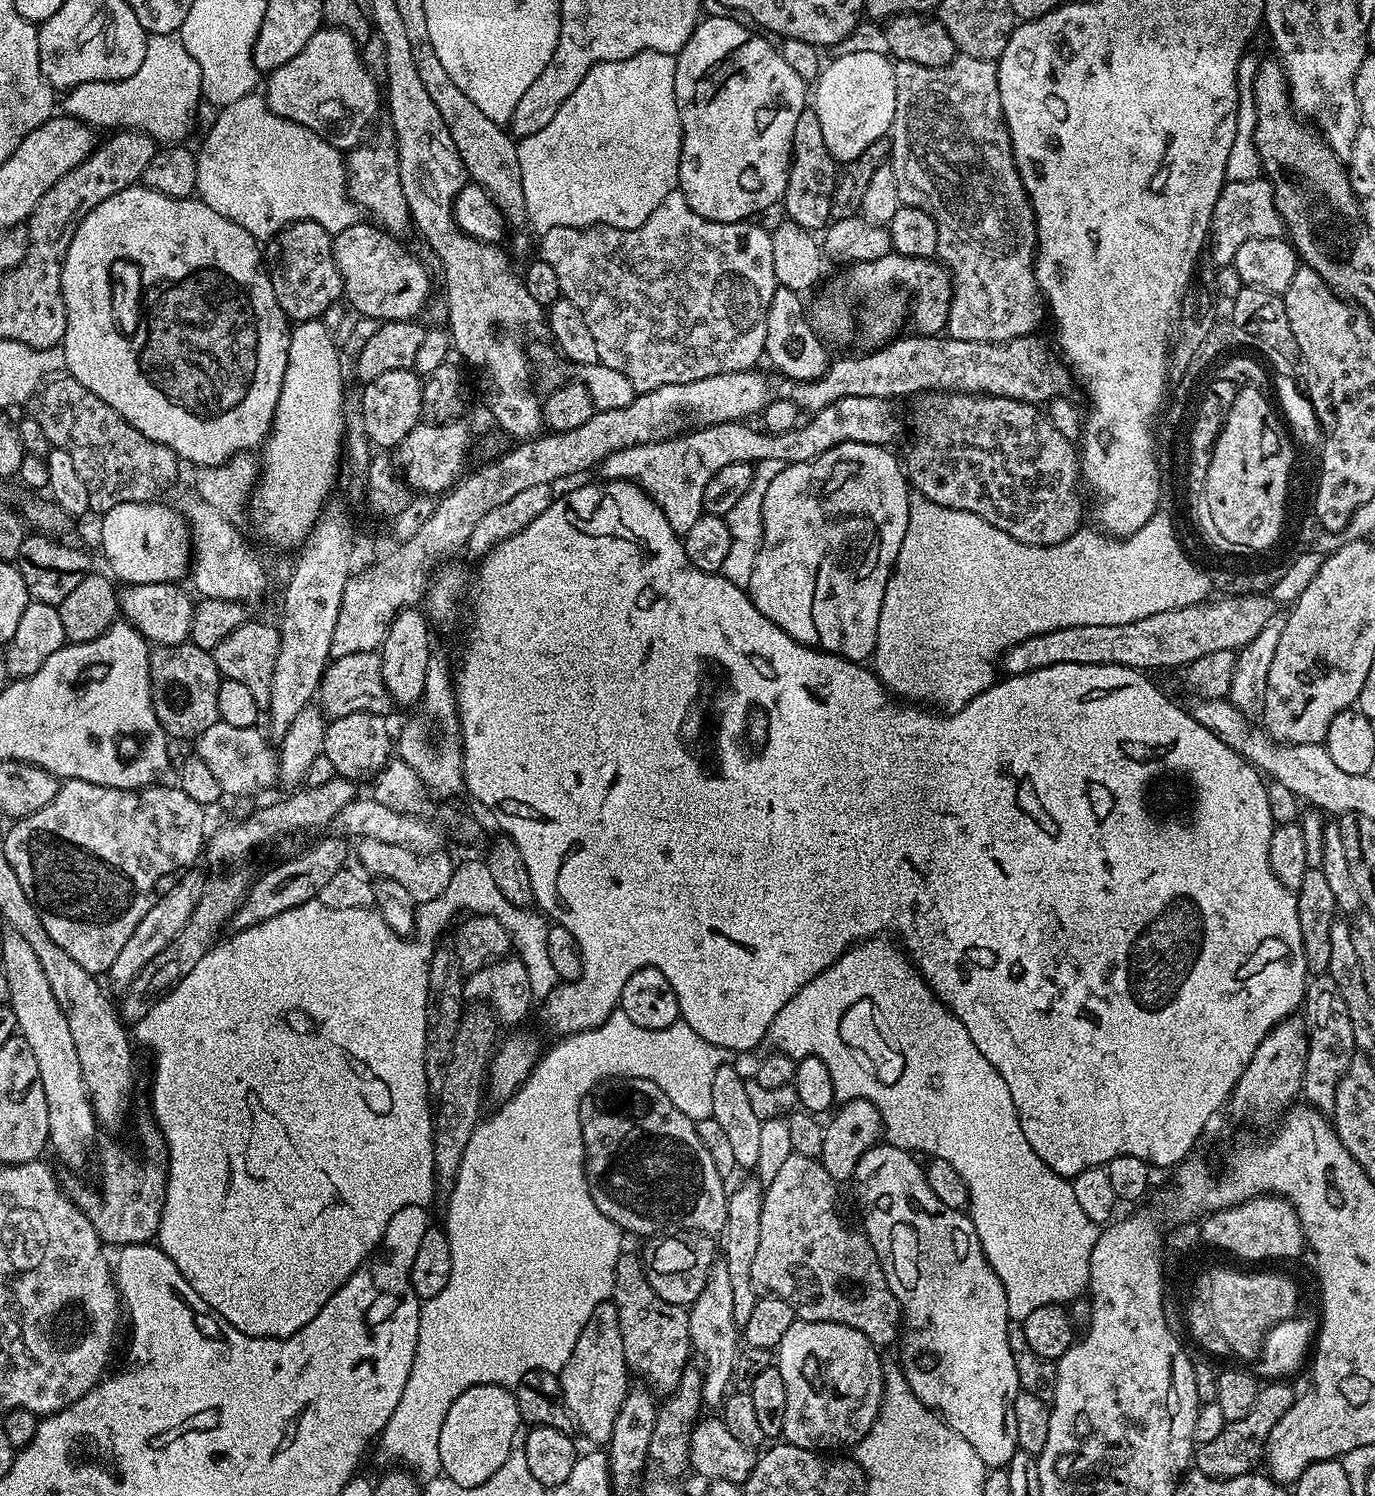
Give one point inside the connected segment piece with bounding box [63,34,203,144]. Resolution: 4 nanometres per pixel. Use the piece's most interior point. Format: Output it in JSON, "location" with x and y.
{"location":[161,99]}

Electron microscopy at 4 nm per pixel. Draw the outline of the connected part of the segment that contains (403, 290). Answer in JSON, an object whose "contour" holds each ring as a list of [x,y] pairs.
{"contour":[[[358,222],[332,237],[332,253],[338,274],[344,283],[343,299],[372,322],[416,320],[428,300],[428,272],[404,252],[399,239],[381,230],[375,223]]]}

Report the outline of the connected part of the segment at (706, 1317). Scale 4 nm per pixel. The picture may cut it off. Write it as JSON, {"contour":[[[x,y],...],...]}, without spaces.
{"contour":[[[722,1258],[713,1261],[704,1289],[689,1307],[689,1332],[693,1363],[696,1362],[707,1407],[719,1407],[732,1384],[734,1364],[740,1342],[738,1325],[733,1318],[733,1295],[729,1270]]]}

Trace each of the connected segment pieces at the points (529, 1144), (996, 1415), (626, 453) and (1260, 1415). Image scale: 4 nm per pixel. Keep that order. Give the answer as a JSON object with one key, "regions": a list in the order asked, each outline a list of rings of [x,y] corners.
{"regions":[[[[619,1010],[612,1012],[597,1028],[591,1028],[585,1032],[574,1032],[571,1036],[565,1036],[548,1053],[541,1055],[536,1061],[528,1080],[521,1084],[520,1089],[508,1100],[499,1105],[500,1112],[492,1117],[481,1119],[477,1124],[474,1134],[470,1134],[470,1142],[466,1142],[466,1150],[462,1154],[460,1172],[456,1175],[456,1181],[452,1191],[447,1193],[448,1200],[448,1224],[446,1231],[450,1242],[450,1278],[446,1286],[442,1286],[442,1294],[434,1294],[434,1298],[423,1301],[420,1305],[420,1321],[418,1322],[418,1342],[416,1343],[416,1357],[412,1363],[412,1369],[408,1375],[408,1381],[404,1387],[402,1398],[394,1414],[388,1419],[388,1425],[382,1429],[379,1437],[380,1444],[393,1456],[393,1461],[403,1462],[405,1465],[416,1468],[441,1467],[439,1460],[439,1432],[442,1430],[443,1420],[447,1417],[447,1411],[451,1404],[470,1387],[478,1384],[498,1384],[503,1386],[516,1386],[525,1379],[527,1372],[537,1368],[540,1372],[559,1373],[564,1363],[570,1358],[574,1350],[574,1342],[578,1342],[578,1334],[582,1334],[582,1326],[594,1314],[599,1304],[605,1303],[611,1297],[614,1278],[616,1277],[616,1263],[622,1254],[620,1248],[621,1225],[611,1220],[598,1206],[594,1206],[594,1198],[588,1189],[588,1176],[584,1172],[584,1139],[582,1138],[582,1126],[580,1125],[580,1103],[597,1087],[599,1080],[607,1076],[646,1078],[654,1082],[686,1114],[691,1120],[707,1120],[712,1115],[712,1087],[716,1071],[725,1067],[725,1049],[715,1048],[710,1042],[701,1038],[691,1025],[683,1022],[671,1024],[669,1028],[662,1030],[646,1030],[634,1026],[630,1018]]],[[[877,1142],[862,1154],[854,1175],[856,1200],[864,1215],[862,1231],[880,1255],[886,1282],[900,1303],[903,1320],[899,1348],[908,1379],[907,1391],[962,1434],[982,1458],[985,1469],[1000,1470],[1018,1451],[1014,1398],[1021,1391],[1007,1344],[1008,1291],[1002,1286],[1000,1275],[989,1266],[971,1219],[938,1200],[934,1190],[928,1188],[925,1169],[916,1160],[919,1159],[913,1153],[887,1142]]],[[[883,396],[838,398],[822,410],[811,413],[807,417],[808,421],[804,420],[790,431],[776,435],[765,430],[755,432],[747,428],[744,422],[700,426],[680,434],[685,436],[677,440],[653,440],[650,444],[636,444],[608,456],[602,465],[603,479],[631,480],[639,484],[662,510],[662,514],[666,514],[666,522],[670,522],[675,532],[682,534],[690,530],[690,526],[694,526],[694,522],[698,522],[704,512],[702,490],[706,488],[706,482],[710,482],[710,478],[722,470],[722,466],[730,466],[734,462],[746,464],[766,458],[774,458],[785,465],[797,464],[818,458],[818,454],[826,454],[826,450],[835,444],[846,442],[891,445],[891,440],[900,432],[900,424],[888,404],[891,403]]],[[[1268,1382],[1260,1389],[1260,1397],[1256,1408],[1246,1418],[1229,1420],[1225,1423],[1222,1434],[1214,1438],[1214,1442],[1199,1445],[1194,1452],[1195,1467],[1202,1474],[1212,1476],[1216,1480],[1229,1480],[1249,1475],[1256,1463],[1266,1456],[1268,1439],[1274,1426],[1297,1403],[1296,1392],[1288,1382]]]]}

